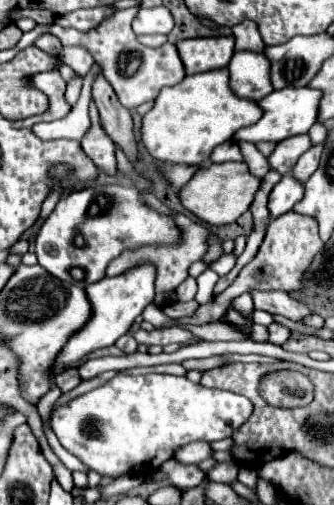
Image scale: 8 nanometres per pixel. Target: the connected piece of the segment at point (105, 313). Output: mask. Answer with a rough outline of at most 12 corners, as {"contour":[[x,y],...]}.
{"contour":[[136,265],[86,287],[90,321],[58,353],[54,375],[114,345],[154,301],[156,269]]}

